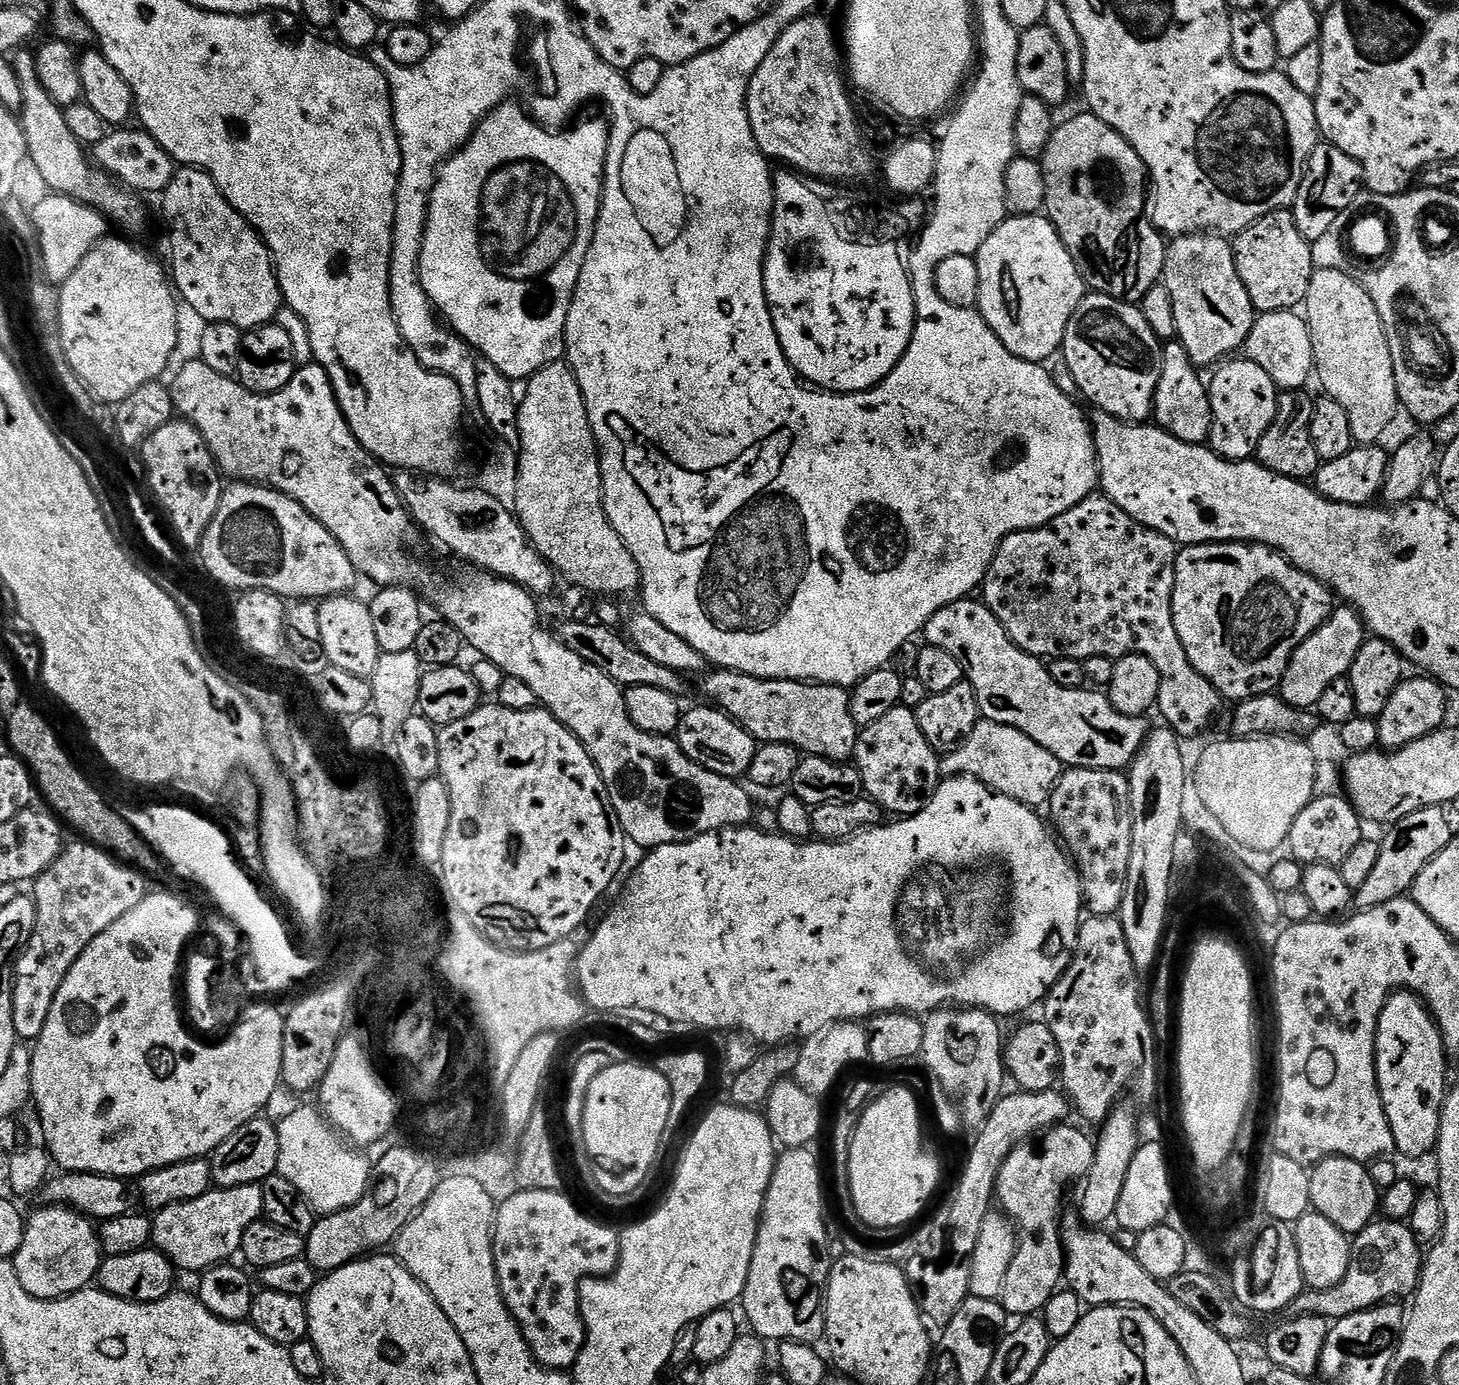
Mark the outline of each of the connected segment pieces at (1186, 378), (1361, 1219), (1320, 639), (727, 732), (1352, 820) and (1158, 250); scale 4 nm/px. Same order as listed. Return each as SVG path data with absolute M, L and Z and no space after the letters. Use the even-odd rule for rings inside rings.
M1178 342L1165 343L1160 357L1162 370L1152 403L1155 423L1182 442L1204 444L1212 429L1212 407L1206 380L1196 373L1199 372L1197 365L1192 363L1190 354L1186 354L1186 350Z
M1331 1156L1311 1169L1310 1202L1314 1211L1322 1214L1322 1218L1330 1218L1338 1230L1345 1232L1349 1238L1355 1238L1377 1219L1382 1208L1382 1189L1374 1186L1367 1163L1345 1156Z
M1340 606L1328 617L1327 622L1318 626L1298 650L1290 658L1286 666L1286 674L1280 680L1279 696L1291 706L1301 710L1315 709L1318 698L1326 691L1326 686L1345 679L1358 654L1364 645L1366 629L1364 622L1353 608Z
M704 706L708 708L692 708L683 713L680 724L674 733L674 739L679 744L680 749L686 754L686 758L693 760L698 766L710 770L714 774L722 774L733 778L747 777L750 766L754 762L754 754L758 747L756 737L740 725L737 720L732 720L724 712L715 706Z
M1347 795L1331 796L1322 798L1317 796L1312 799L1294 818L1294 826L1290 826L1290 834L1286 841L1287 851L1292 859L1303 866L1310 864L1334 864L1340 865L1358 846L1358 842L1365 839L1365 821L1356 813L1356 807L1352 805Z
M1087 110L1081 112L1081 116L1072 116L1065 124L1057 123L1053 127L1052 137L1040 160L1046 186L1043 211L1056 227L1056 233L1062 238L1070 258L1074 258L1085 285L1093 293L1139 305L1140 299L1161 283L1166 251L1165 237L1155 231L1151 223L1136 224L1146 216L1148 170L1142 158L1138 158L1138 150L1134 150L1118 130L1106 126L1102 118Z

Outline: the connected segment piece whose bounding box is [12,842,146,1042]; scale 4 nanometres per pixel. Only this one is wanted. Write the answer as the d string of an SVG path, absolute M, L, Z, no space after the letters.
M91 842L79 843L69 843L57 860L36 877L36 889L30 892L36 902L34 934L15 957L12 974L14 1030L20 1042L35 1042L42 1034L50 1006L54 1006L54 998L58 998L58 989L66 974L70 974L70 966L78 962L82 950L86 950L98 934L114 926L122 914L134 910L146 895L145 877L135 868L117 862Z

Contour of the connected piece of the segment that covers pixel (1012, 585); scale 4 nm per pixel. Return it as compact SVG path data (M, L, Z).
M1093 494L1087 500L1083 500L1078 506L1074 506L1070 510L1066 510L1066 514L1058 514L1058 518L1054 518L1049 524L1043 524L1041 528L1031 528L1030 530L1022 530L1010 534L998 546L998 550L994 554L994 562L989 566L988 573L982 585L983 603L987 604L988 609L994 614L994 618L998 618L998 622L1002 622L1002 626L1006 630L1006 634L1014 642L1014 646L1018 646L1026 654L1038 656L1041 658L1059 658L1065 656L1071 660L1086 661L1090 658L1110 658L1111 660L1119 660L1122 656L1145 656L1150 658L1150 662L1154 662L1154 666L1160 675L1160 693L1156 699L1156 708L1165 725L1172 728L1177 734L1183 732L1185 737L1196 736L1207 730L1212 724L1212 719L1220 712L1220 704L1222 705L1222 697L1217 688L1210 682L1206 682L1206 678L1202 678L1202 674L1198 674L1198 670L1194 670L1194 666L1190 662L1190 658L1186 658L1186 650L1182 650L1182 642L1178 638L1178 630L1174 630L1174 614L1172 613L1172 599L1174 598L1174 578L1176 577L1176 554L1178 545L1175 540L1166 538L1166 534L1158 534L1158 530L1148 528L1142 522L1138 522L1134 518L1130 518L1130 514L1126 514L1126 510L1122 510L1115 502L1108 499L1103 494Z

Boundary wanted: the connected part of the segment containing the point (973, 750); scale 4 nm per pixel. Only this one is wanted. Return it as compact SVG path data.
M983 718L954 751L940 756L941 777L967 776L980 780L993 792L1006 794L1006 798L1014 798L1037 810L1043 809L1052 799L1061 771L1058 758L1054 758L1050 750L1038 746L1034 738L1026 738L1026 734L1022 734L1022 730L1014 730L1014 726L1002 726Z

